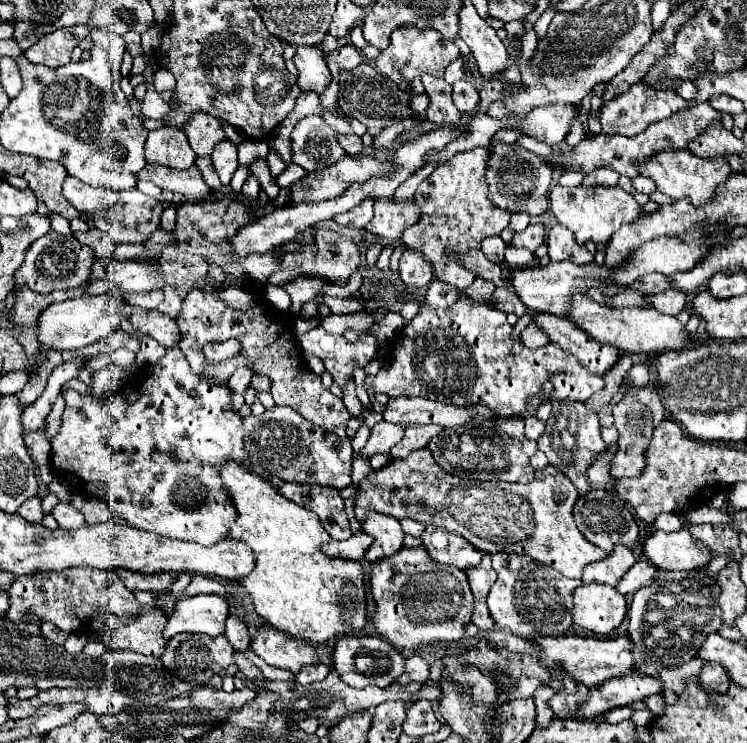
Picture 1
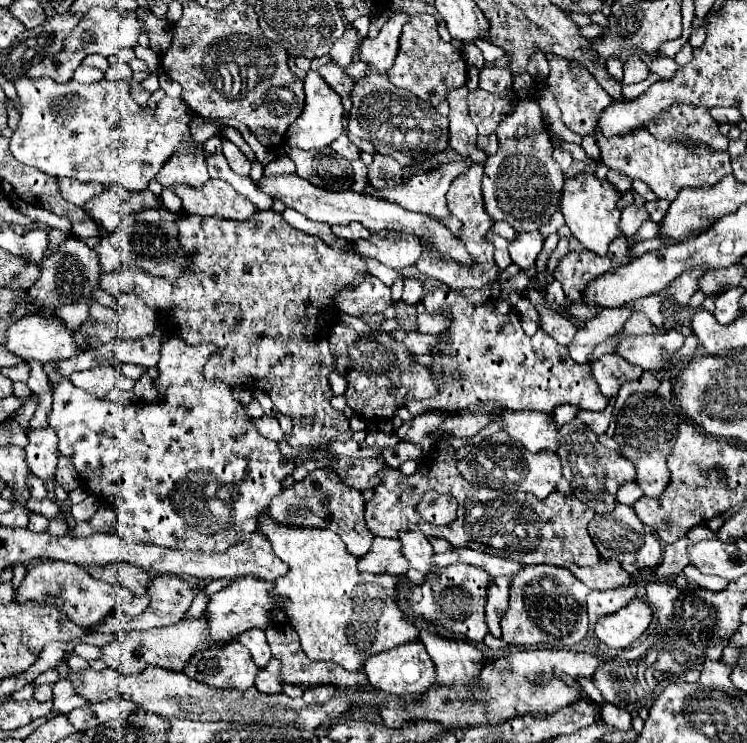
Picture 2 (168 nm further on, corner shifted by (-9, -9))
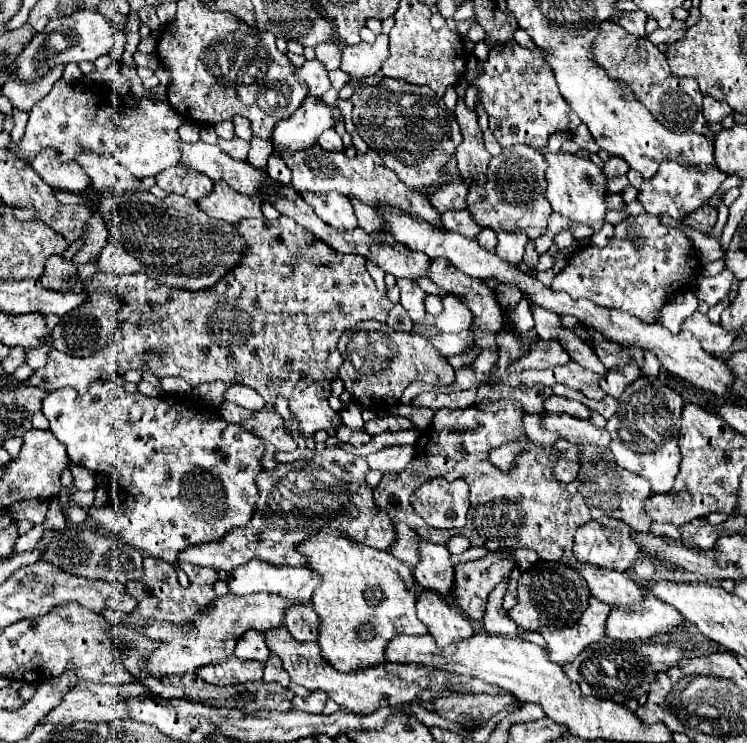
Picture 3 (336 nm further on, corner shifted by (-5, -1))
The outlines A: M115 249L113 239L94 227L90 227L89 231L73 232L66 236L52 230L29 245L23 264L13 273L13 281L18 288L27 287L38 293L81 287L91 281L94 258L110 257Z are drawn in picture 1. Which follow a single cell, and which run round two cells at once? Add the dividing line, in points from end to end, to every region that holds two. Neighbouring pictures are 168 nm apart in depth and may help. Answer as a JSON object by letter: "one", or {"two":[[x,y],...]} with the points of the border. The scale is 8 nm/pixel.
{"A":{"two":[[72,236],[88,246],[95,257]]}}

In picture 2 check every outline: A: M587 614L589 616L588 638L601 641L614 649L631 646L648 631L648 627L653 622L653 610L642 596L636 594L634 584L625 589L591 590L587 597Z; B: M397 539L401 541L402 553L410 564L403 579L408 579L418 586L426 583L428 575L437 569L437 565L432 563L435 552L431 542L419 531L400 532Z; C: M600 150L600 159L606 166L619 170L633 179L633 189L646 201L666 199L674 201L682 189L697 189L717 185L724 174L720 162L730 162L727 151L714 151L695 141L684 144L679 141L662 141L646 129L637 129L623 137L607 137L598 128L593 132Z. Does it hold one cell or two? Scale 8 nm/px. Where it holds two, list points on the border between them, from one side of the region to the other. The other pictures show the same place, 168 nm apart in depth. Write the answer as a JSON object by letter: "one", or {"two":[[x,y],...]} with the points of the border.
{"A":{"two":[[637,596],[613,613],[600,617],[594,624],[594,638]]},"B":"one","C":{"two":[[633,179],[637,178],[643,181],[657,198]]}}

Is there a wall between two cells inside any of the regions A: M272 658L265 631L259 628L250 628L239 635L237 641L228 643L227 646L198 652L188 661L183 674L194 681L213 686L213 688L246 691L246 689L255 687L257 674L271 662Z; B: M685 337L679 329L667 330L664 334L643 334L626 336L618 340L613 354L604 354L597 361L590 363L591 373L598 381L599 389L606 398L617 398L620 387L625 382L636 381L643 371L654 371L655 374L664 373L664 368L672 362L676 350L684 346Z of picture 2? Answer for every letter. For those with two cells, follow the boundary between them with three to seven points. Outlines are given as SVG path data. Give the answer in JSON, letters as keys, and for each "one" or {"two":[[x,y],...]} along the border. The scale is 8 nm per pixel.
{"A":{"two":[[237,641],[249,652],[251,658],[260,669]]},"B":{"two":[[613,354],[616,353],[631,363],[639,365],[643,370]]}}

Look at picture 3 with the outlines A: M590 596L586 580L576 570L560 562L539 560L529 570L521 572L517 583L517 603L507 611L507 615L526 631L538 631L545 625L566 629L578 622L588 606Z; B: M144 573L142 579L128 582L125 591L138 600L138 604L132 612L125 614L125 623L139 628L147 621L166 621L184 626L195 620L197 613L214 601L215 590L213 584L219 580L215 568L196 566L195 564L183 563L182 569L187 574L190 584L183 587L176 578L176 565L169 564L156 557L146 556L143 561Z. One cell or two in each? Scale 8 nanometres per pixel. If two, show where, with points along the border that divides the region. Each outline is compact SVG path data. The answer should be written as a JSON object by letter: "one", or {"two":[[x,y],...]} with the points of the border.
{"A":"one","B":"one"}

